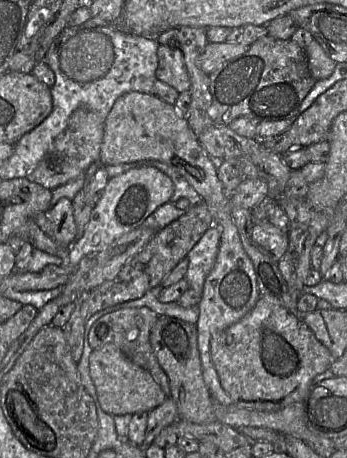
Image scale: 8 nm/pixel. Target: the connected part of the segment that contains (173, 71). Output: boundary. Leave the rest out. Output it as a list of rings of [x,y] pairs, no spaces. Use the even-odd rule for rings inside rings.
[[[159,45],[156,78],[179,93],[190,92],[191,80],[184,63],[182,51],[177,47]]]

